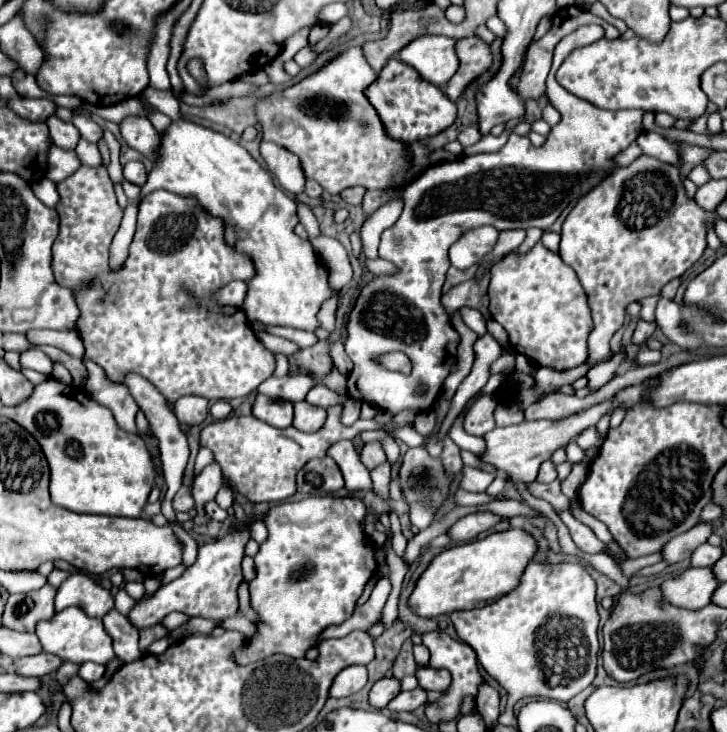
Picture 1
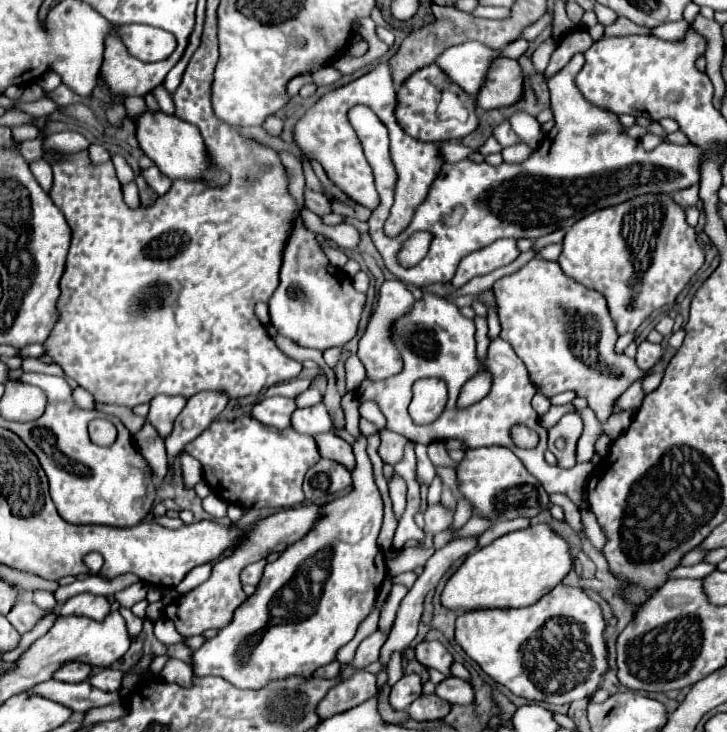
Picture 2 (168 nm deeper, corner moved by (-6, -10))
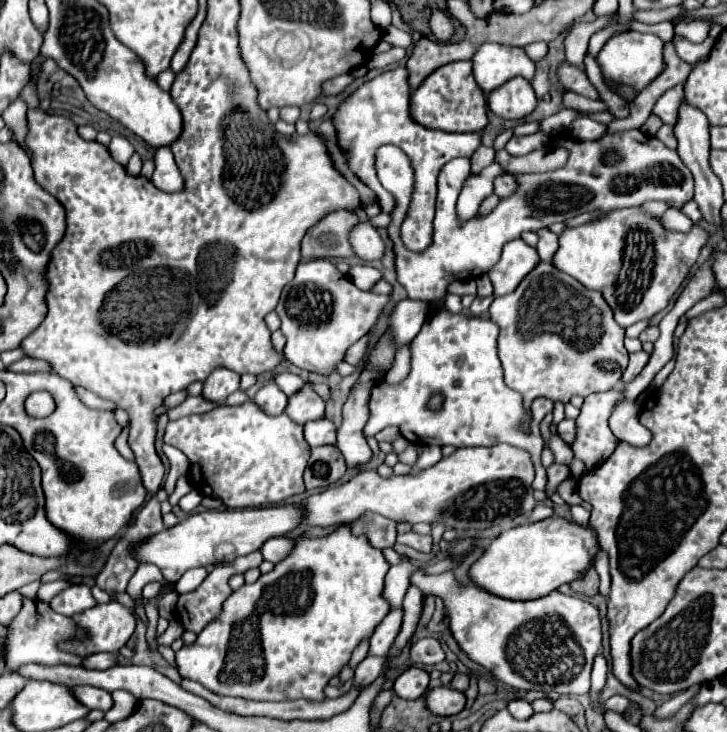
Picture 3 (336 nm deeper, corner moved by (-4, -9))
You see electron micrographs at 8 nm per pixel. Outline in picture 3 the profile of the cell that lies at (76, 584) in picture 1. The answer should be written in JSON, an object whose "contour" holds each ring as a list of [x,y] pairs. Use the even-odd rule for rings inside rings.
{"contour":[[[76,584],[68,590],[64,590],[62,594],[54,596],[54,600],[50,602],[52,610],[64,614],[64,616],[72,616],[72,614],[78,614],[78,612],[84,612],[92,606],[96,606],[98,602],[94,600],[90,588],[86,584]]]}

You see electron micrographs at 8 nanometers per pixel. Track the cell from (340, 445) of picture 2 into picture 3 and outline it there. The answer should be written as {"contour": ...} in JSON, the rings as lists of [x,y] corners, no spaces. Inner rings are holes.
{"contour":[[[328,418],[308,422],[304,426],[304,436],[306,436],[306,442],[312,448],[326,446],[326,444],[336,444],[336,426]]]}

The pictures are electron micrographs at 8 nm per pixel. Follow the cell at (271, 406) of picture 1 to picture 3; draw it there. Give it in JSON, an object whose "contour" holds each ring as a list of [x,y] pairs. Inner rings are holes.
{"contour":[[[268,382],[254,398],[254,402],[264,410],[264,414],[268,416],[276,416],[276,414],[282,414],[286,404],[288,404],[288,398],[286,394],[274,384],[274,382]]]}

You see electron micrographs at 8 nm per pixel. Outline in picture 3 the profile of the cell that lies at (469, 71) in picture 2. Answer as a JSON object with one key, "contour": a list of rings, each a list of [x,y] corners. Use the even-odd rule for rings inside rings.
{"contour":[[[494,42],[478,46],[470,62],[474,80],[480,86],[480,90],[484,90],[484,94],[502,86],[506,80],[514,76],[524,76],[526,80],[532,80],[536,70],[534,62],[524,54],[522,48],[502,46]]]}

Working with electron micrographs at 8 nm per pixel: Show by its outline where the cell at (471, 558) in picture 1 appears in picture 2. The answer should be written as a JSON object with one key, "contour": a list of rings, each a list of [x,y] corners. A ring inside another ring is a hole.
{"contour":[[[546,523],[512,531],[488,547],[468,555],[458,571],[446,583],[442,593],[442,605],[448,609],[510,609],[534,605],[540,597],[550,593],[572,569],[570,545]]]}

